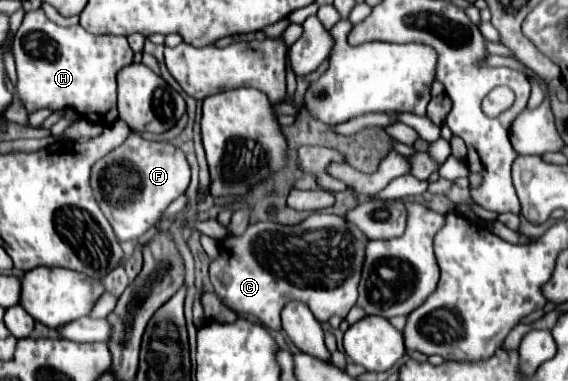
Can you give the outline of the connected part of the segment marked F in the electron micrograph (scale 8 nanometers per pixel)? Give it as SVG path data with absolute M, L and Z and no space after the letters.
M130 131L122 145L94 163L90 183L116 237L120 241L130 241L142 237L150 227L160 223L164 209L188 189L190 165L184 153L172 143L146 141Z

